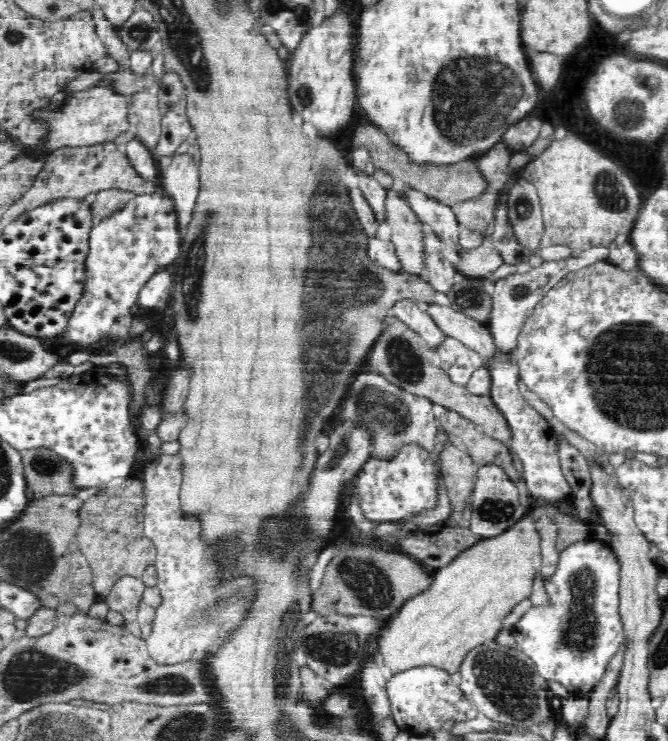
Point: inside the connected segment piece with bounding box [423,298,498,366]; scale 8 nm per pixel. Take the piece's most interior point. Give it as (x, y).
(475, 335)

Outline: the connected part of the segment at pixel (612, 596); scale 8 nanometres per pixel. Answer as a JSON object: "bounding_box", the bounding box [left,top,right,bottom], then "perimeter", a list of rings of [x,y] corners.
{"bounding_box":[512,539,624,695],"perimeter":[[[599,539],[588,543],[574,543],[560,551],[556,572],[544,582],[550,602],[544,606],[530,606],[526,614],[512,628],[518,650],[535,663],[547,683],[559,682],[572,694],[587,695],[601,682],[613,656],[624,642],[624,629],[619,613],[620,563],[608,544]]]}

